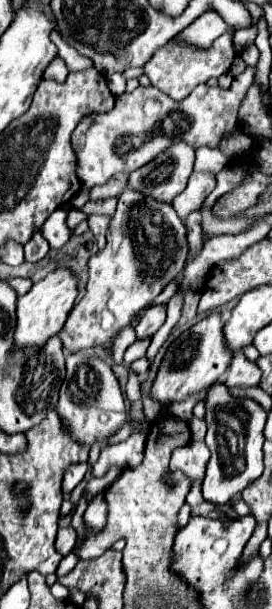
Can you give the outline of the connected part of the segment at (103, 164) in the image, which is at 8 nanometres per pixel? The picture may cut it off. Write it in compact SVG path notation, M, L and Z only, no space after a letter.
M246 67L244 73L234 77L234 81L228 89L208 87L206 83L202 83L184 101L174 101L152 85L150 87L140 85L132 93L124 93L122 97L116 99L116 105L112 111L102 113L102 115L90 115L76 127L72 143L74 143L74 151L78 157L78 165L80 165L80 169L78 169L80 181L84 183L84 187L94 187L94 185L106 183L116 173L130 173L132 169L136 171L136 169L144 167L146 163L150 163L162 149L170 147L176 141L184 141L184 143L192 145L194 149L204 147L204 145L218 147L224 135L238 129L238 123L240 123L238 109L240 109L240 103L246 95L248 87L254 83L254 77L256 77L256 67Z

